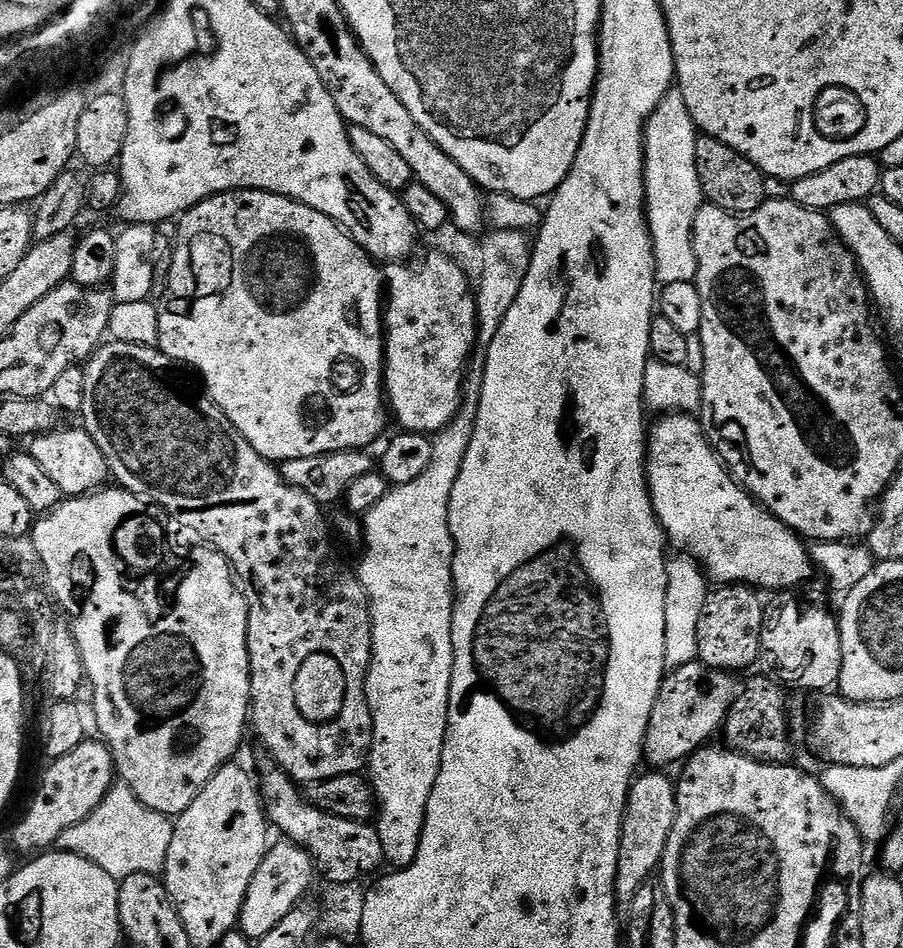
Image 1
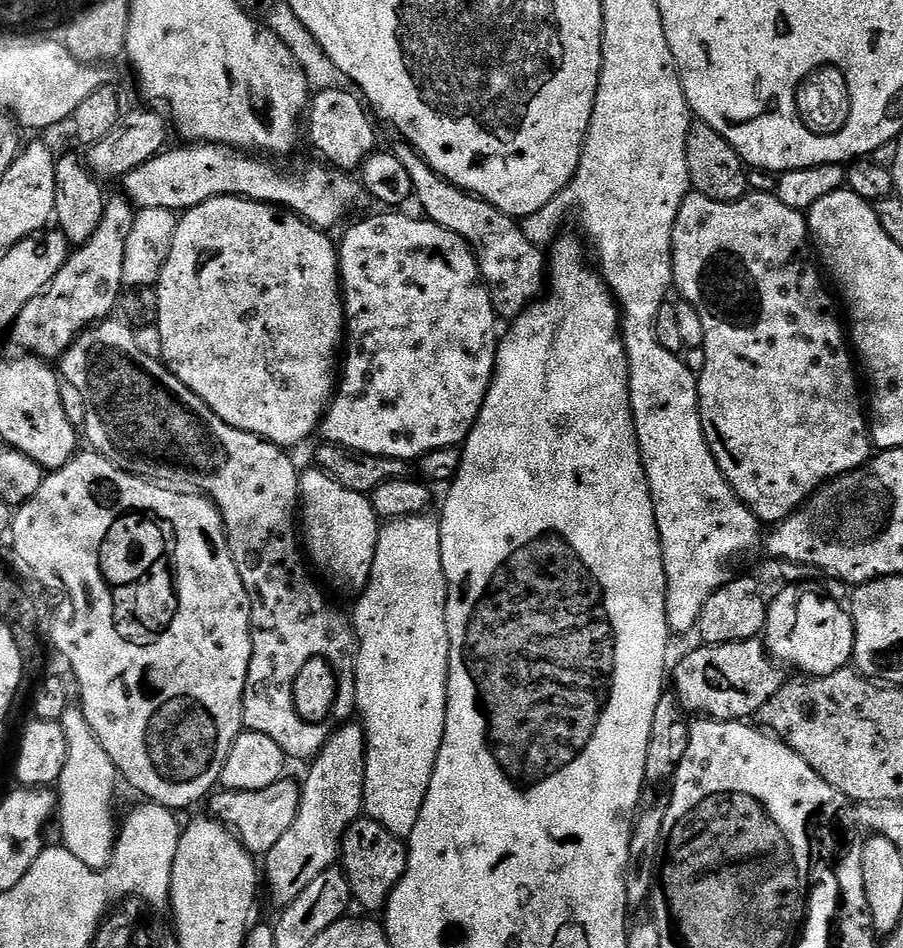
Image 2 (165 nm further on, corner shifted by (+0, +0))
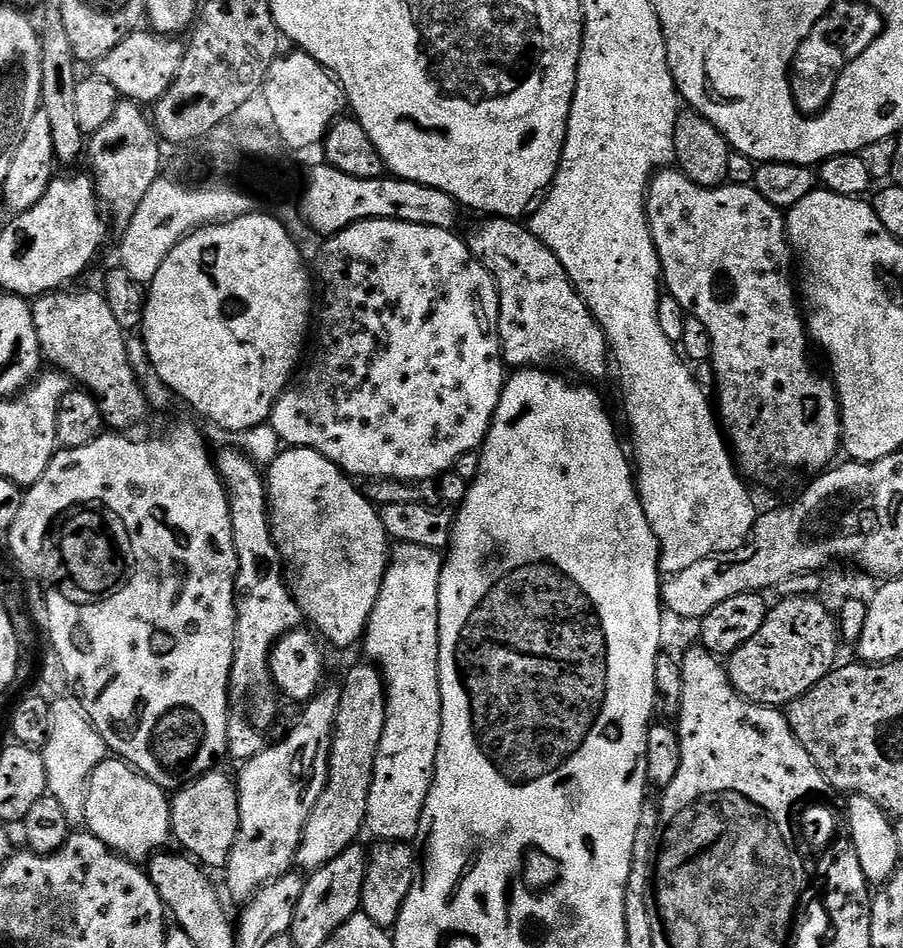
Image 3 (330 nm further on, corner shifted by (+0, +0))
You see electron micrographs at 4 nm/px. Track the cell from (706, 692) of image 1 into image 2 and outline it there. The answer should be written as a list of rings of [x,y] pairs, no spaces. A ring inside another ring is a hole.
[[[763,639],[699,647],[693,647],[672,671],[672,686],[685,713],[713,720],[747,721],[786,683],[786,676],[780,673],[781,665],[769,655]]]

